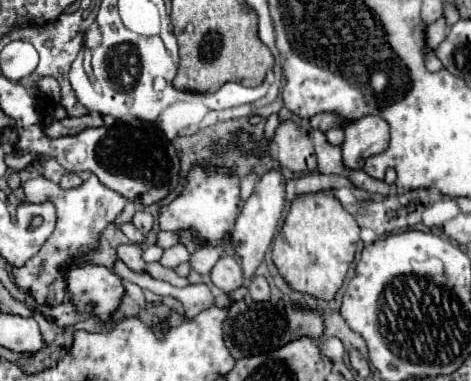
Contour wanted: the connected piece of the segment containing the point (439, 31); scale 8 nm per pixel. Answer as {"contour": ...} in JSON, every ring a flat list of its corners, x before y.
{"contour":[[440,18,436,24,428,26,428,28,426,28,426,36,428,36,428,46,430,46,430,48,434,48,436,44,440,44,440,40,444,40,444,36,446,36,444,18]]}

